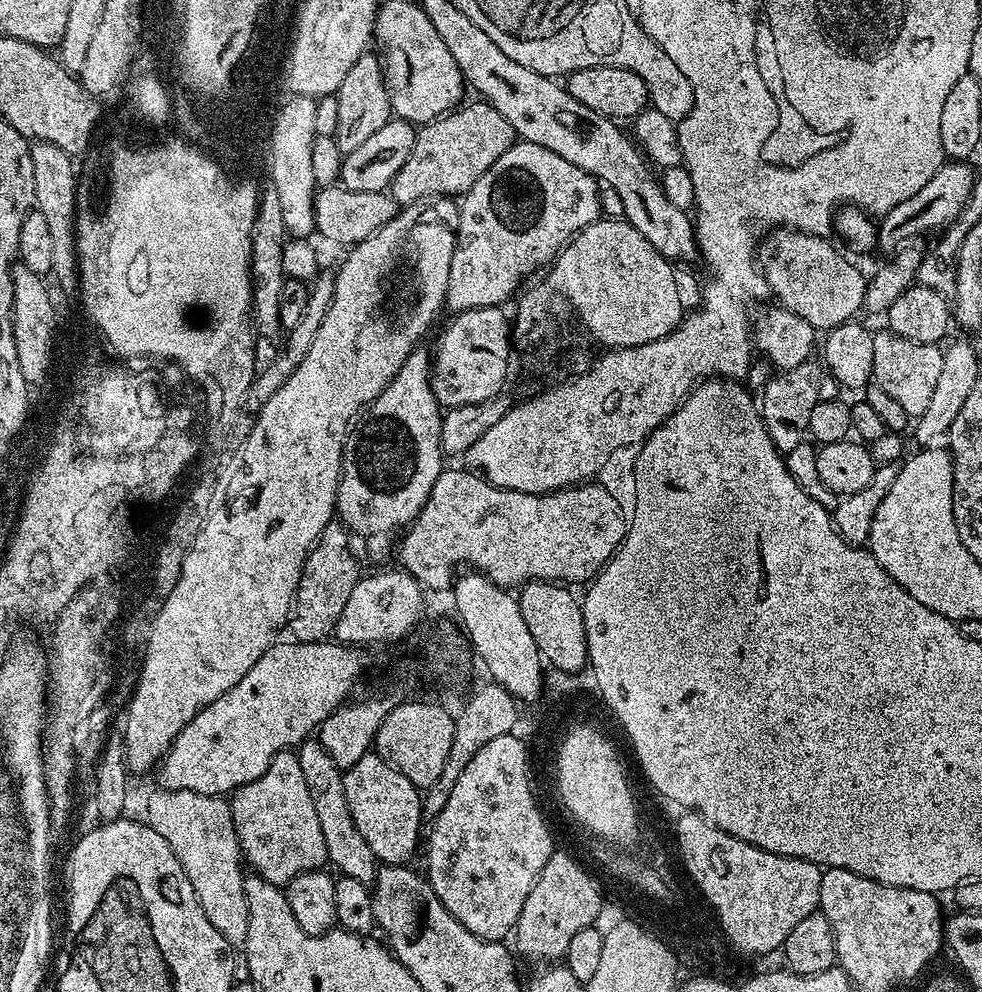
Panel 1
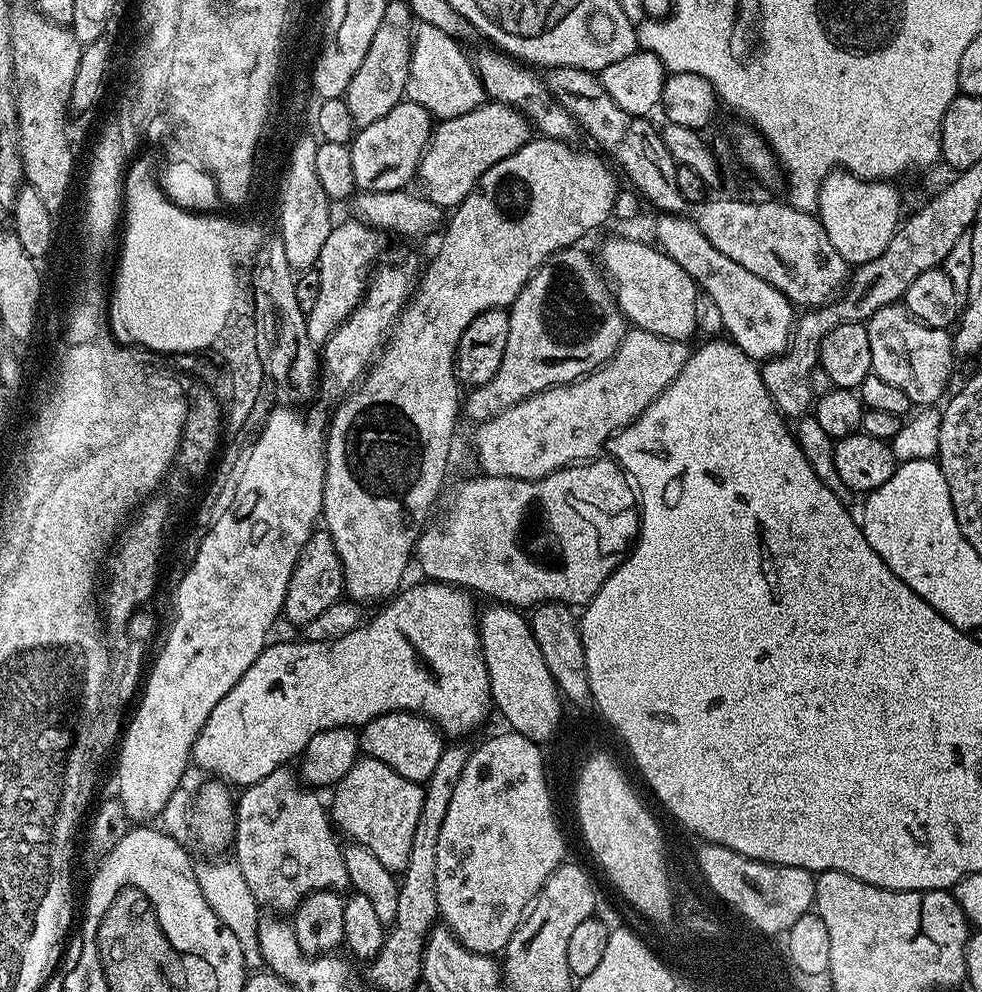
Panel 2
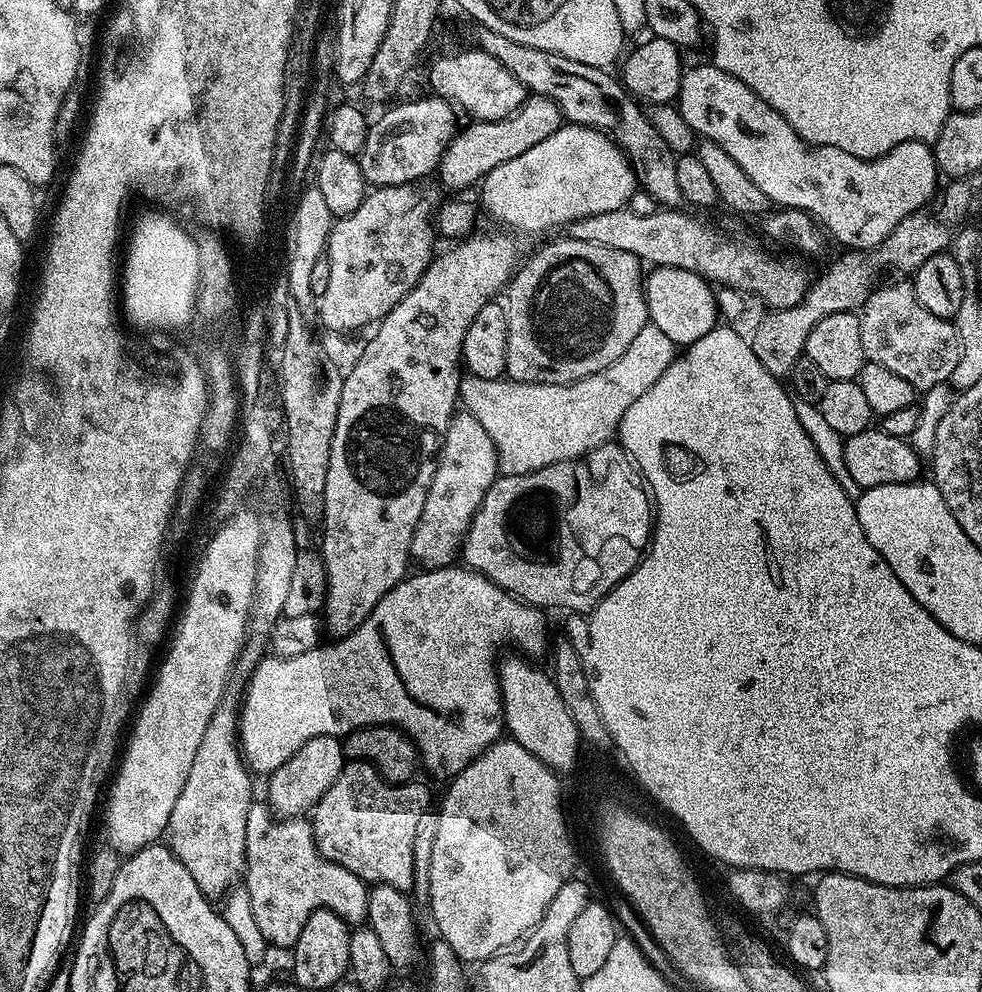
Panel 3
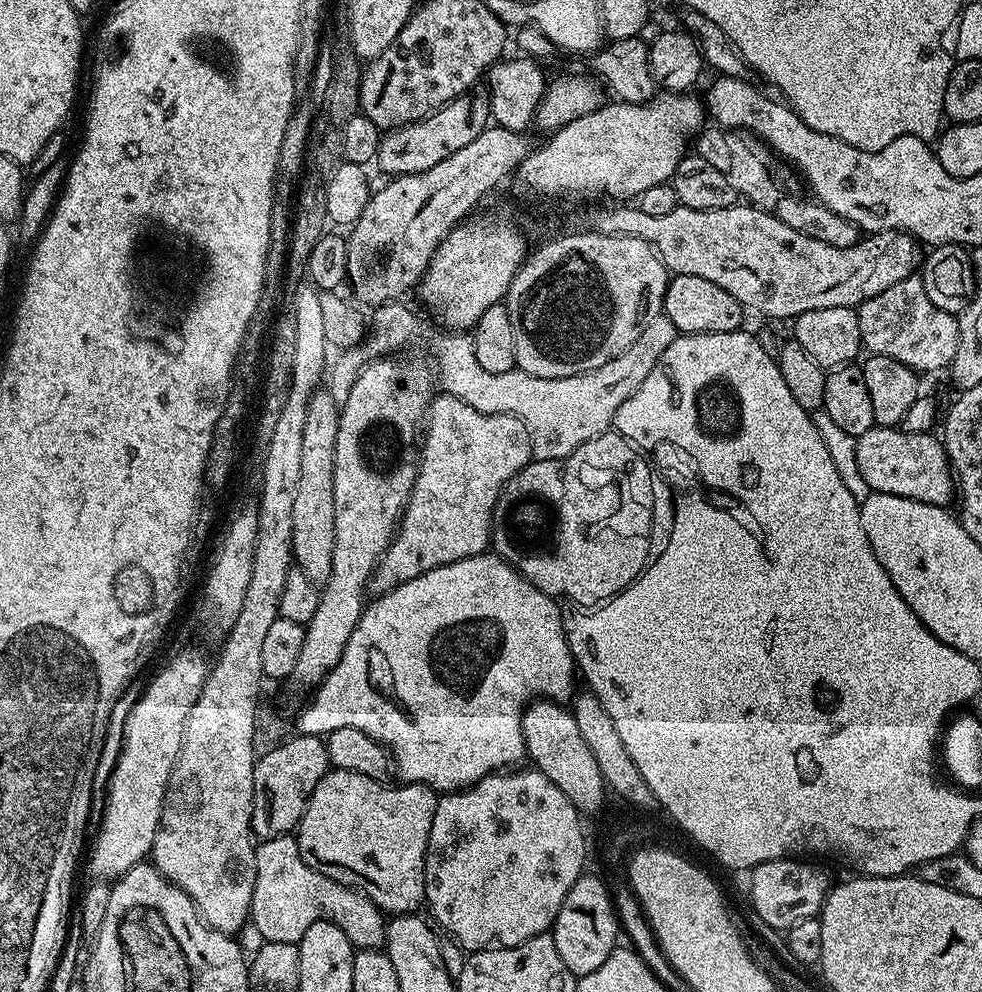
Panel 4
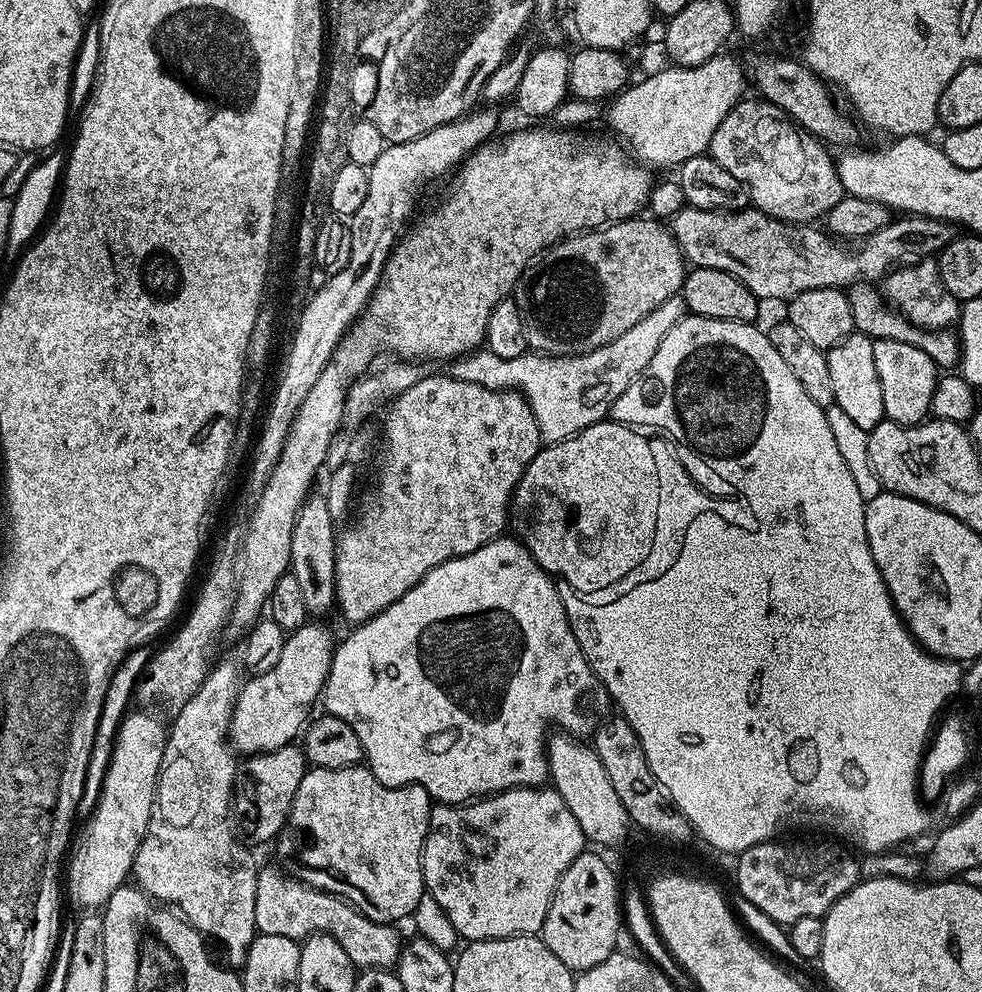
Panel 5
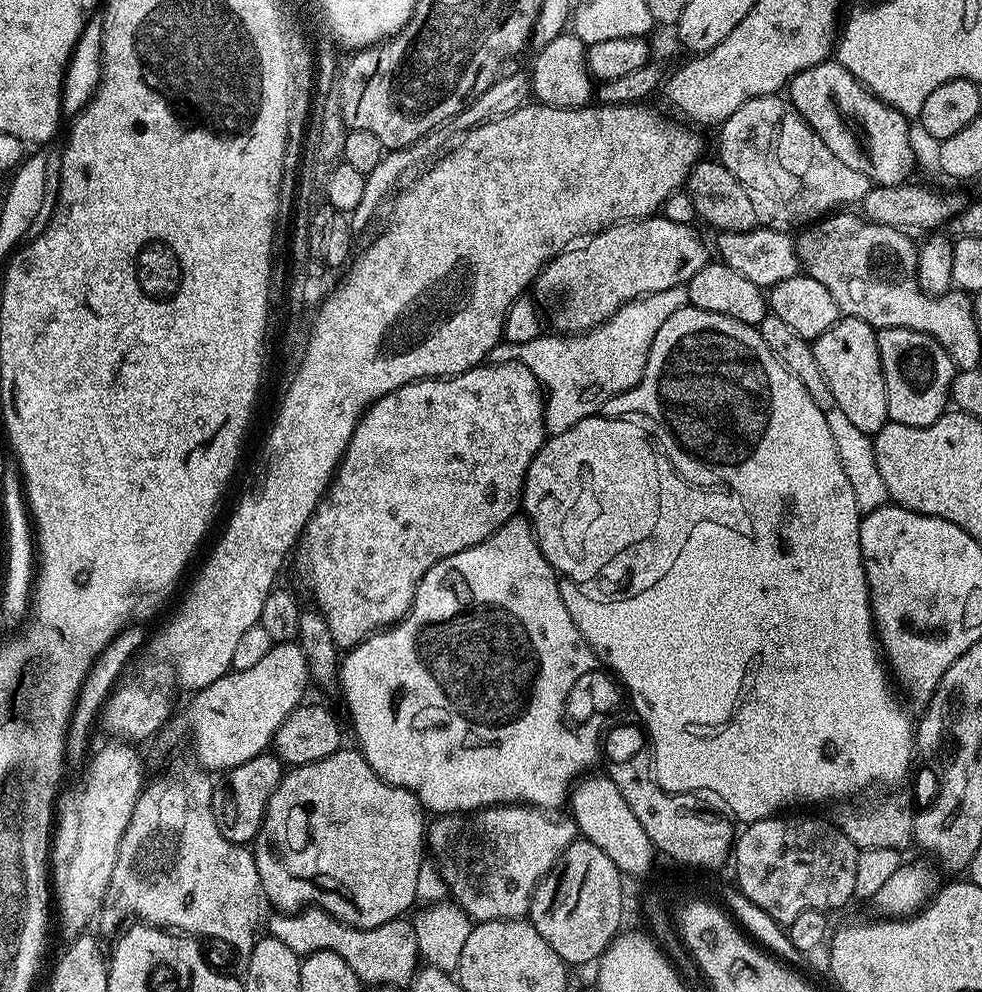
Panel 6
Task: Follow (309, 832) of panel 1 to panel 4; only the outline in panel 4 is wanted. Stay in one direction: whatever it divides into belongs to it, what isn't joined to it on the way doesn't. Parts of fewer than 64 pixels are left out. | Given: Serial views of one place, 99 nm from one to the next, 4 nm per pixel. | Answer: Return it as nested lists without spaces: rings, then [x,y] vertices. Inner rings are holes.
[[[295,835],[261,839],[256,844],[256,877],[250,922],[258,926],[265,942],[299,944],[302,934],[306,934],[306,930],[319,920],[334,922],[334,926],[350,938],[353,949],[380,948],[384,944],[386,916],[373,900],[363,896],[356,888],[347,888],[334,882],[334,878],[326,878],[326,874],[318,874],[318,870],[306,866]]]

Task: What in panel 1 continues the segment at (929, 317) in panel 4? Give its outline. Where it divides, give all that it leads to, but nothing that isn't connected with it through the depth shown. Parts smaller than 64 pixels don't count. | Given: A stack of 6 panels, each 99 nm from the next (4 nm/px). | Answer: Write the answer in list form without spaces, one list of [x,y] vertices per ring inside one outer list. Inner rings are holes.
[[[883,331],[874,334],[873,381],[886,394],[897,399],[910,418],[918,418],[930,406],[935,383],[942,372],[943,349],[939,345],[910,342],[891,331]]]

